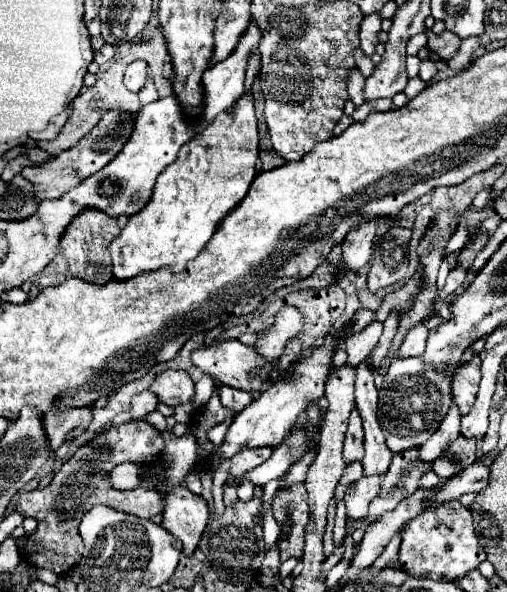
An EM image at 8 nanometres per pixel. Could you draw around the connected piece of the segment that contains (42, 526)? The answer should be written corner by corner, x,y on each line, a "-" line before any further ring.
127,421
119,425
109,425
103,429
97,437
93,437
89,443
79,447
53,475
51,483
45,489
33,489
29,493
23,493
17,499
17,513
23,517
37,519
37,531
31,535
23,535
17,539
17,547
23,555
23,559
39,569
49,569
55,575
67,573
71,567
75,567
81,561
83,551
83,539
79,535
79,523
81,517
93,509
95,505
107,505
117,511
133,513
141,519
151,519
163,511
163,493
147,483
147,473
141,471
141,485
129,491
115,489
107,477
113,467
119,463
135,463
137,467
149,467
155,463
155,457
163,453
163,437
161,431
157,431
147,421

